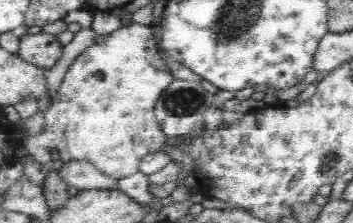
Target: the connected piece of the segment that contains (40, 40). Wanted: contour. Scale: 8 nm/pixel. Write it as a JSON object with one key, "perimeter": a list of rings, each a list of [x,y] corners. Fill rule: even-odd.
{"perimeter":[[[27,32],[19,38],[18,55],[42,68],[50,69],[60,57],[60,47],[54,35],[45,32]]]}

